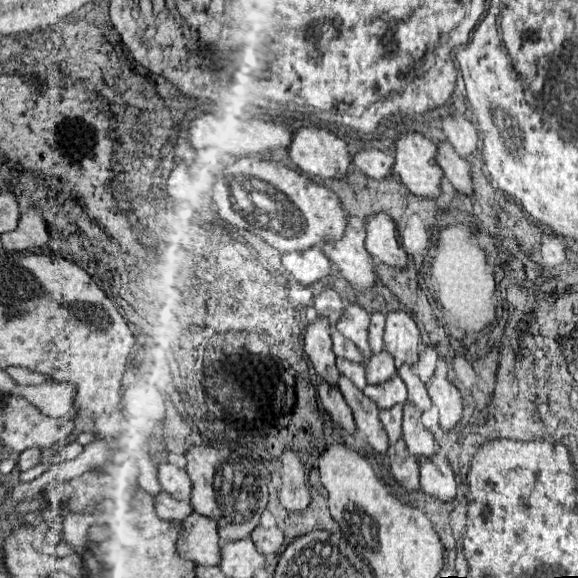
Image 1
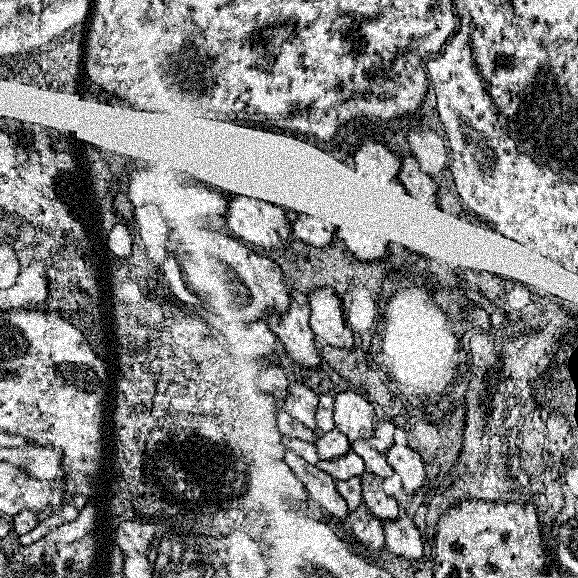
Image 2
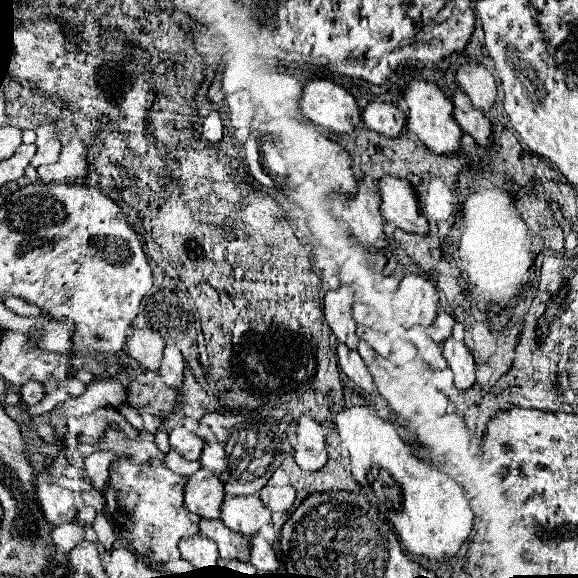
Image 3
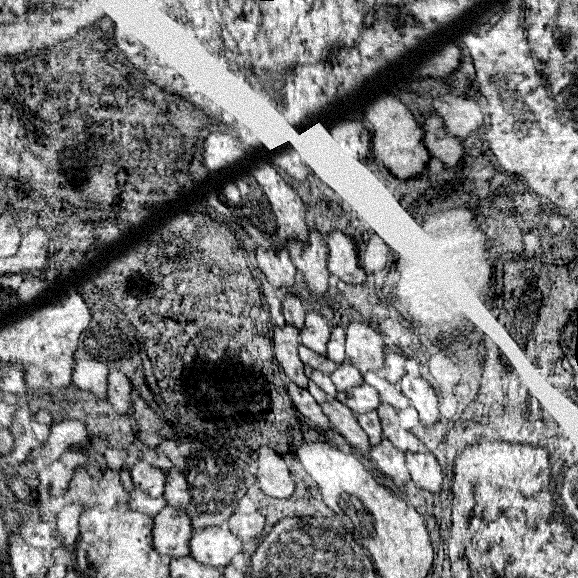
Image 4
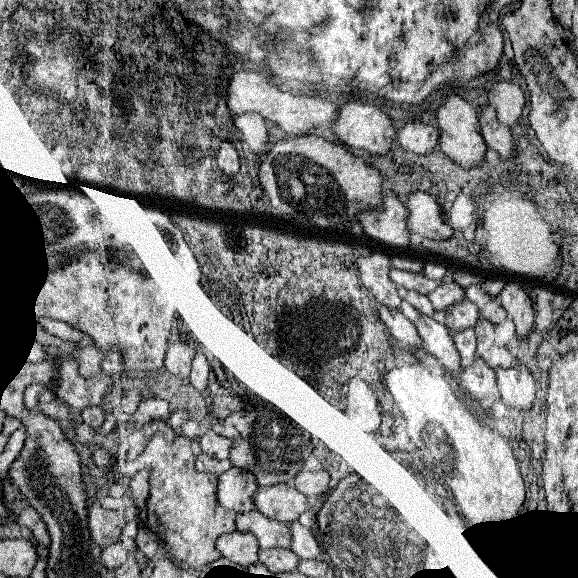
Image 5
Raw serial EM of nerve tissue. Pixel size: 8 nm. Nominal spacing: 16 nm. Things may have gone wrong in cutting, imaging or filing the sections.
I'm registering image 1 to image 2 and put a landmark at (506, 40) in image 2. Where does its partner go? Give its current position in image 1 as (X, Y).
(534, 14)

